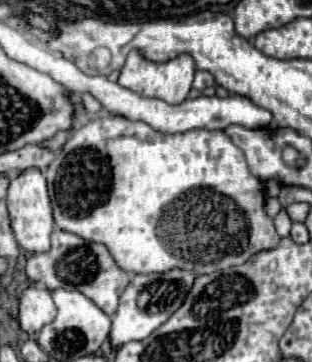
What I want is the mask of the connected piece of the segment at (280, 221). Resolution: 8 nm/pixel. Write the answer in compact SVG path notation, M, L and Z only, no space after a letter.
M279 211L279 215L275 217L275 229L277 229L277 235L279 235L279 237L287 237L287 235L289 235L289 229L291 229L291 221L289 221L287 213Z

